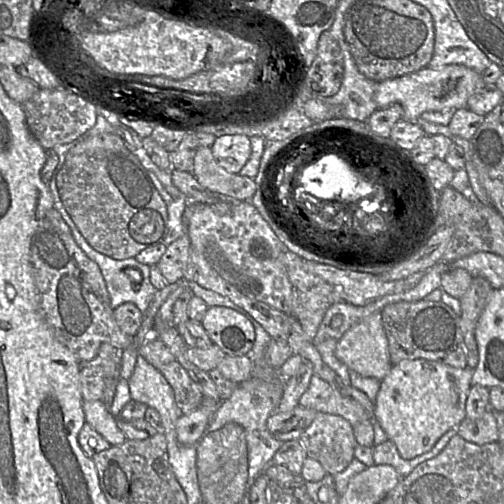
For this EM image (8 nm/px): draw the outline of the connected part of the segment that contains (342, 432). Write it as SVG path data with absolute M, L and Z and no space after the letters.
M317 413L298 442L307 458L320 462L332 476L345 471L355 459L354 452L358 446L354 426L339 415L327 413Z

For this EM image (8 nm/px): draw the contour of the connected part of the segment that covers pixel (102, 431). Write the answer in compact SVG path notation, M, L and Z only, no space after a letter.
M102 400L84 401L83 409L86 423L95 429L111 446L124 443L127 439Z

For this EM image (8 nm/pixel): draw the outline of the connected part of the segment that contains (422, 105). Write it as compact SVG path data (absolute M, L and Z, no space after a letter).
M459 64L443 67L425 67L418 71L376 83L374 100L378 108L399 104L403 108L403 119L416 121L423 112L444 109L467 108L468 98L479 89L486 88L481 74Z

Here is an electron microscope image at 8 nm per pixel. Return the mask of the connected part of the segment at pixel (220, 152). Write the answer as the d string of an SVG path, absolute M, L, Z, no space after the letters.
M247 135L220 136L208 147L218 165L228 173L239 173L251 153Z

